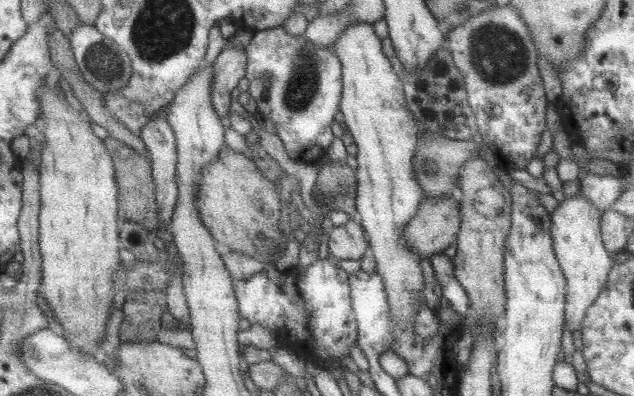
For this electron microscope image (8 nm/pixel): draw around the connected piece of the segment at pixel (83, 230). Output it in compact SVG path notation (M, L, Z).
M55 74L52 78L48 78L45 83L44 90L42 91L43 114L46 117L45 120L45 136L46 142L44 149L44 162L41 164L42 170L42 215L41 215L41 247L44 257L43 264L43 283L42 283L42 296L47 299L51 305L51 309L55 314L57 320L64 328L66 339L78 350L82 350L84 354L96 354L99 351L101 342L105 340L107 336L107 330L109 330L109 322L111 322L111 313L113 313L115 306L115 278L118 277L119 271L121 271L121 250L124 249L124 243L122 242L122 223L120 218L120 209L122 202L120 201L120 186L118 183L118 171L114 161L114 155L107 148L106 140L99 138L93 128L91 128L91 120L82 110L82 107L78 105L78 101L75 99L73 85L64 77Z

